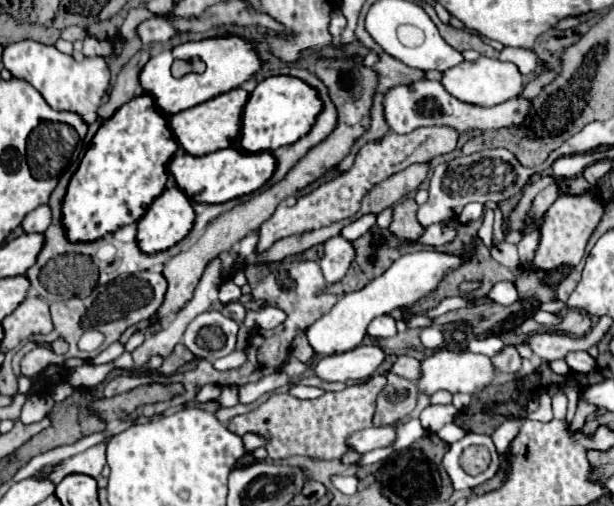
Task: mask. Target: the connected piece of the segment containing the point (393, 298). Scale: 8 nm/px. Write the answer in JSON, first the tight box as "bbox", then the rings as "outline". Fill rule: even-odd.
{"bbox":[307,237,483,355],"outline":[[[473,237],[465,243],[465,255],[453,255],[453,253],[427,249],[427,251],[407,253],[407,255],[399,257],[397,261],[393,261],[393,265],[383,275],[369,281],[363,289],[343,295],[327,315],[323,315],[319,321],[315,321],[311,325],[307,337],[311,341],[313,351],[319,355],[337,355],[337,353],[345,353],[345,351],[359,347],[367,333],[367,325],[375,317],[391,313],[399,307],[411,305],[411,303],[419,301],[421,297],[427,297],[429,293],[433,293],[447,273],[451,273],[453,269],[459,269],[473,257],[475,247],[479,247],[479,245],[483,245],[483,241],[479,237]]]}

